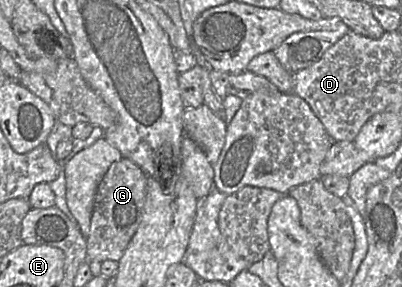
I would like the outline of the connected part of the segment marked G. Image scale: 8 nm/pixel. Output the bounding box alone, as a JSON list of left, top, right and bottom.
[87,159,148,262]

